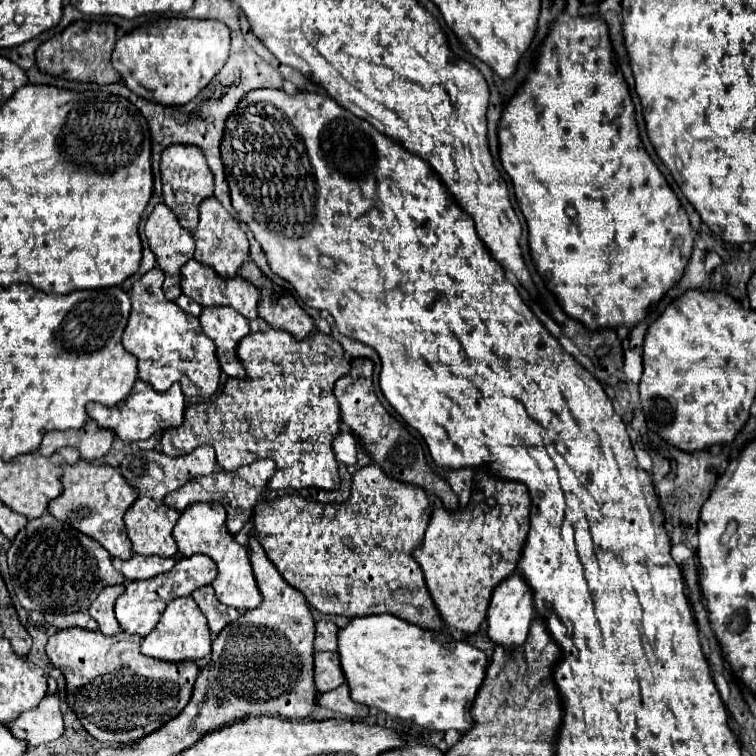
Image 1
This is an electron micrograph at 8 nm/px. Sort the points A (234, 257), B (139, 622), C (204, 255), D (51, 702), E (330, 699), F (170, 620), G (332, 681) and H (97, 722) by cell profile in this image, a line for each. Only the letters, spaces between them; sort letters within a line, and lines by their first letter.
A C
B
D
E
F
G
H

